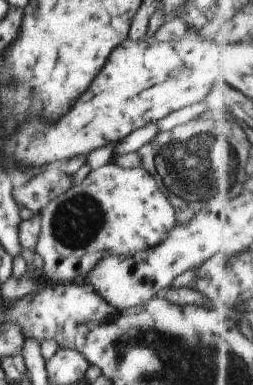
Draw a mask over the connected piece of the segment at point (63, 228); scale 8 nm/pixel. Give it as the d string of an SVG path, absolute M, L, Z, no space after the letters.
M107 162L97 169L91 169L84 180L74 189L70 188L51 199L40 211L41 228L35 252L42 257L43 280L55 283L81 281L98 261L111 255L133 257L160 245L168 233L176 227L176 211L165 191L154 181L144 168L125 168Z

